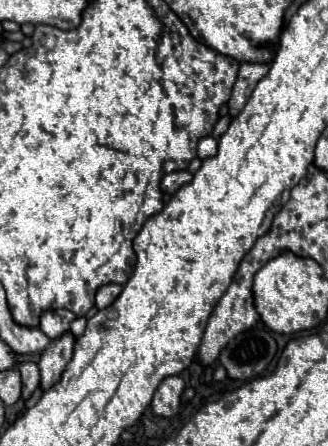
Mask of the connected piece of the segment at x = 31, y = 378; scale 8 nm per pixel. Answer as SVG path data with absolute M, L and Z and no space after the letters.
M23 363L19 367L21 377L23 377L23 399L29 399L33 395L33 391L39 387L39 369L35 363Z

